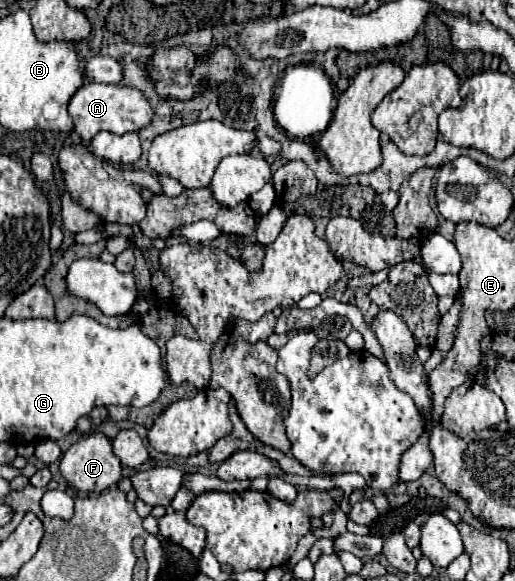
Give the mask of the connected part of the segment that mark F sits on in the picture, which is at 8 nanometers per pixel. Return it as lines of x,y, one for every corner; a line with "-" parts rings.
93,432
87,438
81,438
77,444
73,444
61,458
61,474
79,492
91,494
91,492
103,492
109,486
115,486
117,480
121,480
121,462
113,452
111,440
103,432

